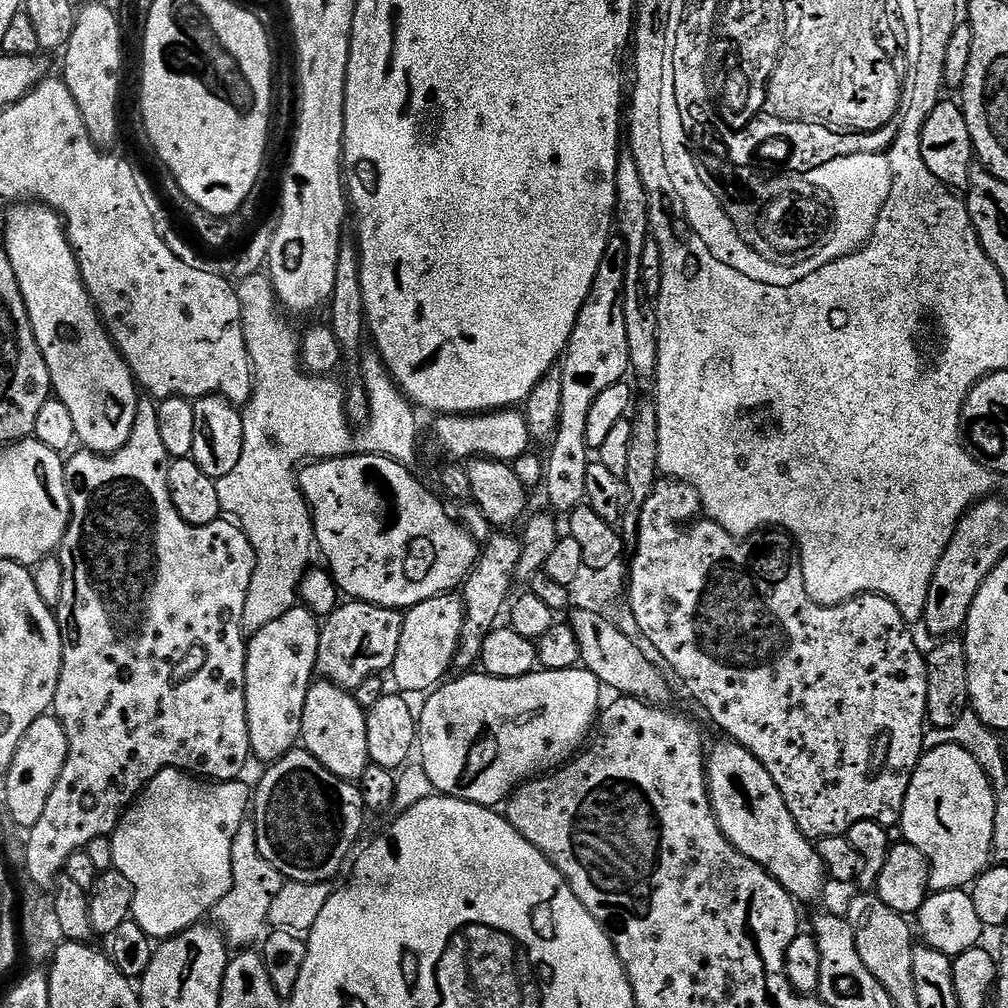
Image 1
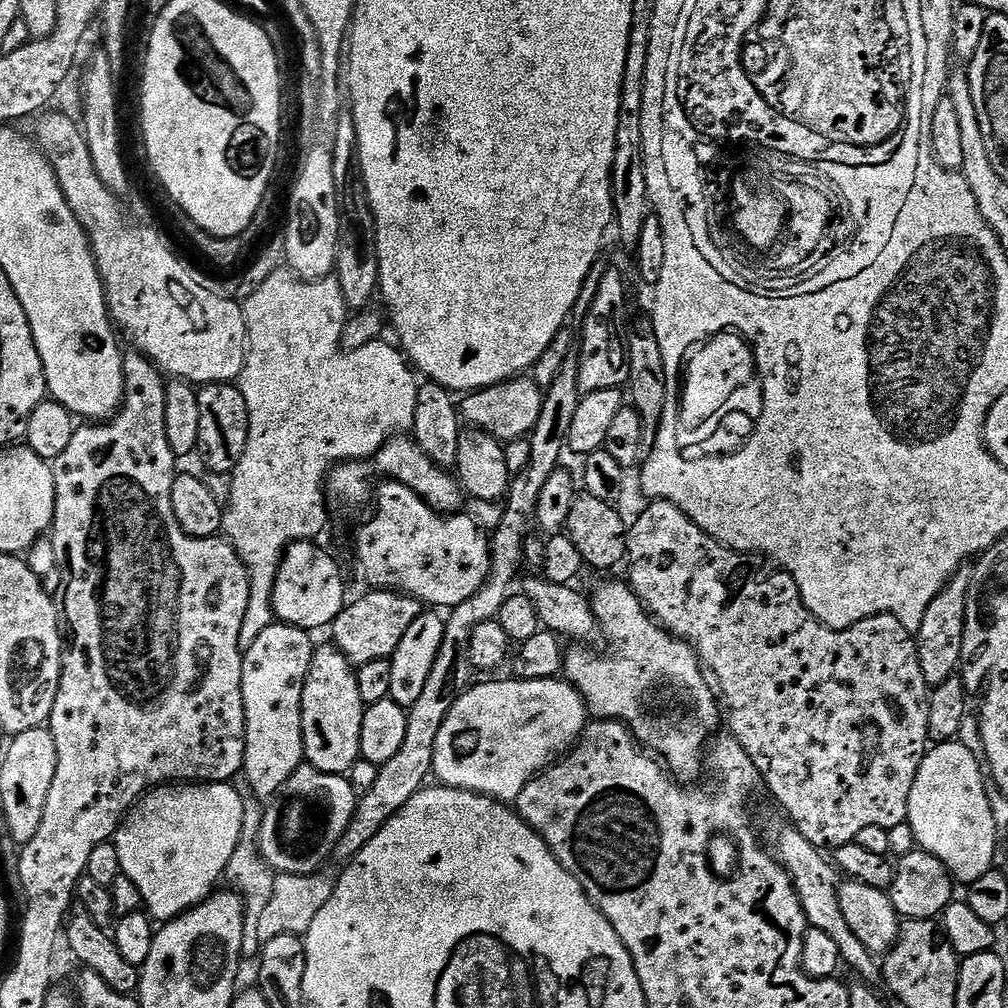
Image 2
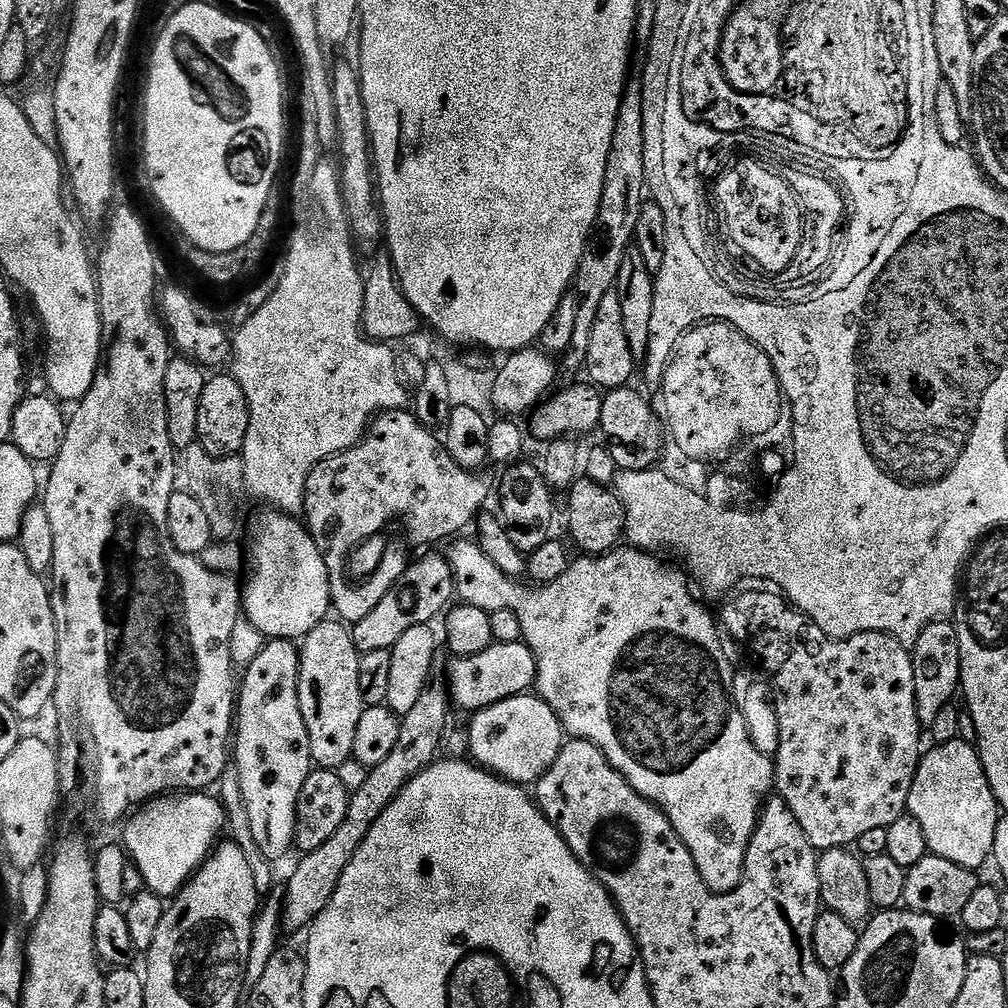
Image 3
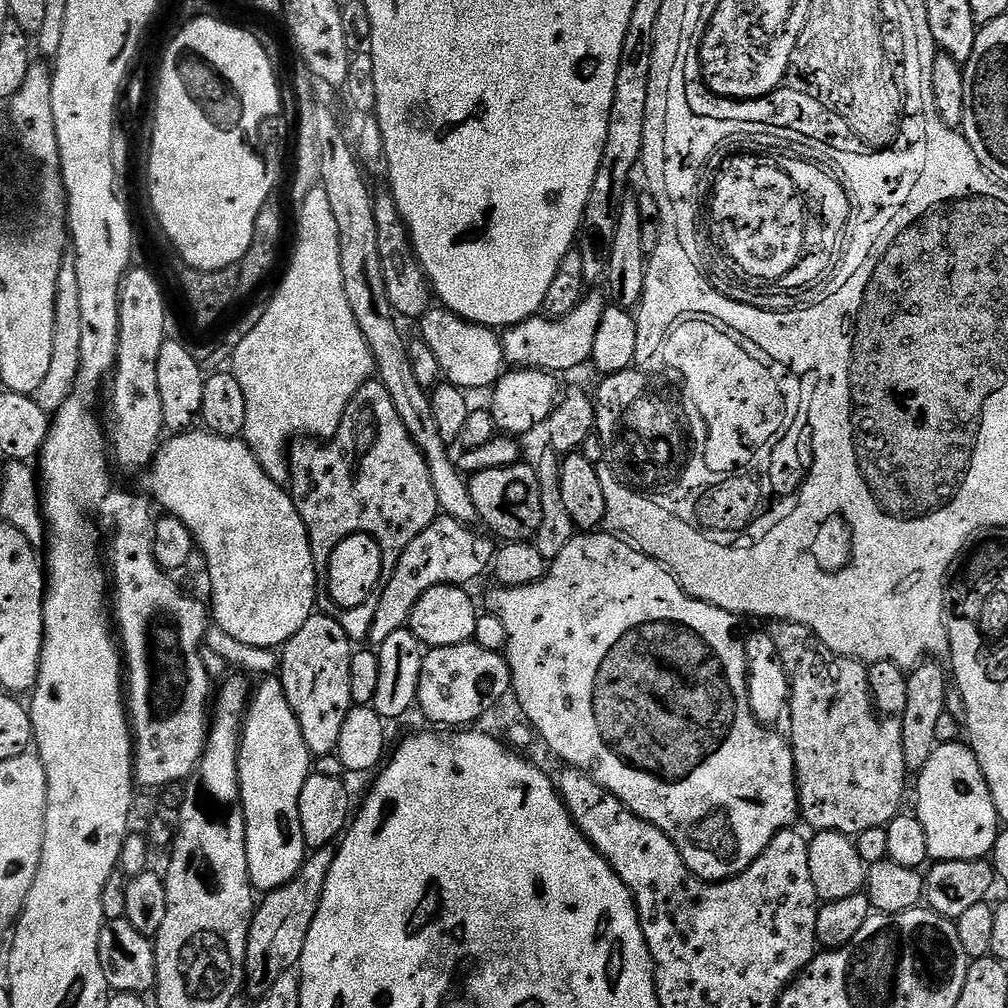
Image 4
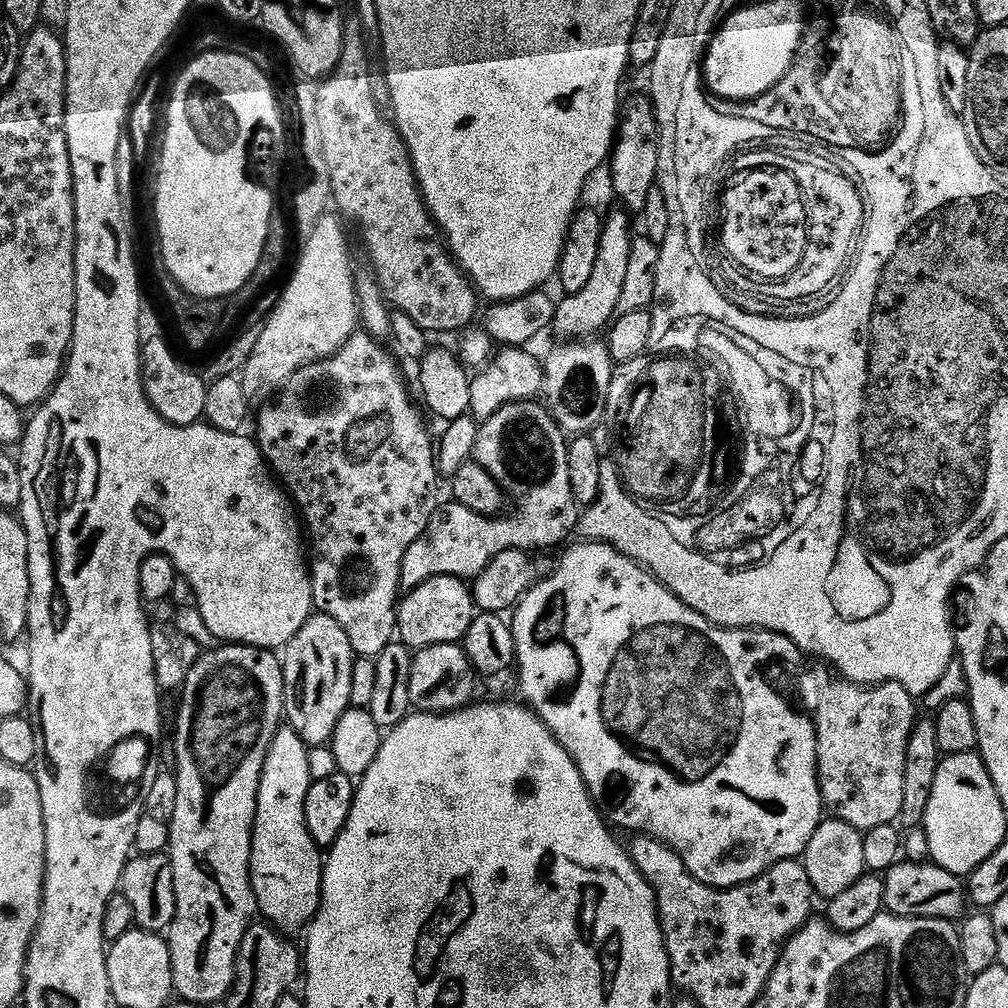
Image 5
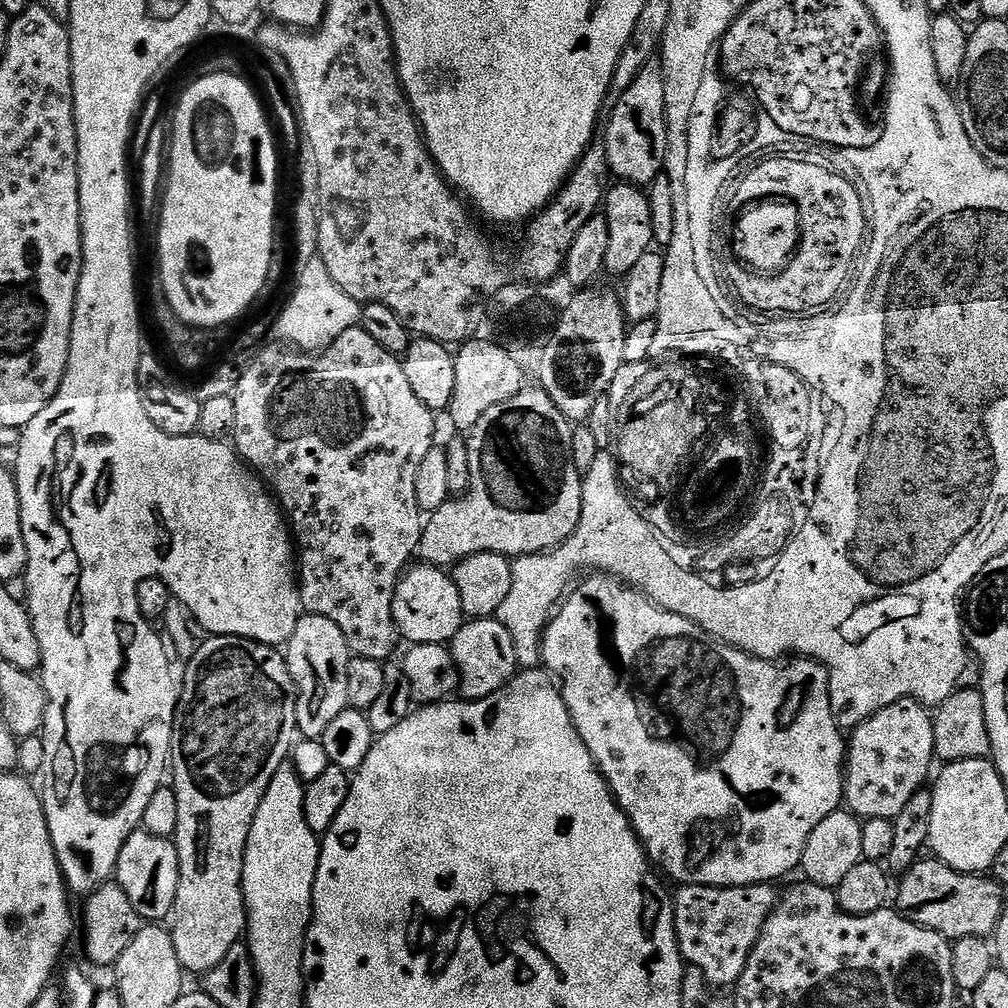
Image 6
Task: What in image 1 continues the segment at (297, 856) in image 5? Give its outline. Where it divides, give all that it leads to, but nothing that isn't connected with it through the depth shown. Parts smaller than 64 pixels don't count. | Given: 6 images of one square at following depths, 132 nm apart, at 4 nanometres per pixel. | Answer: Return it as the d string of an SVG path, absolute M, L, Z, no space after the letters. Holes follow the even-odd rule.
M297 606L282 614L282 618L274 618L270 626L262 626L247 641L246 718L255 759L280 760L301 743L302 710L306 710L306 694L317 675L321 627L311 610Z

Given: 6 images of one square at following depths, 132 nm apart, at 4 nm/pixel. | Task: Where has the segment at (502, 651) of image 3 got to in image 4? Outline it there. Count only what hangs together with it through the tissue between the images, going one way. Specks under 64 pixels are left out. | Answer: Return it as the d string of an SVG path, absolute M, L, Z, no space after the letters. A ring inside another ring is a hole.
M469 642L467 644L459 644L458 646L442 646L441 648L434 648L424 653L424 661L422 662L422 674L420 675L420 681L418 682L418 694L416 695L416 704L418 708L424 711L424 716L432 724L460 724L456 726L472 726L475 720L480 720L504 695L509 695L512 687L512 672L508 668L507 659L501 653L490 652L488 650L482 650L482 646L478 646L475 642Z

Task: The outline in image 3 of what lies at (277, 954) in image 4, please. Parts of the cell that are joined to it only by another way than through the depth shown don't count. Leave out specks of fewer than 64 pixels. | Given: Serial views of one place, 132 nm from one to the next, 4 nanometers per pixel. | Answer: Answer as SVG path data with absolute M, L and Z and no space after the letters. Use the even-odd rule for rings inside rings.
M437 658L432 662L432 669L426 678L426 686L422 686L422 695L418 703L412 707L410 714L400 717L398 742L389 756L378 766L369 768L365 784L348 797L346 818L342 818L342 826L318 846L318 850L303 853L288 880L288 888L283 893L283 919L285 929L307 929L322 910L334 898L334 890L338 890L338 882L342 882L342 873L346 866L350 866L350 858L358 854L358 846L370 834L370 826L382 818L382 810L398 798L401 790L411 782L415 776L428 768L441 755L440 743L444 740L444 731L448 728L448 708L450 697L448 694L448 670L443 659Z

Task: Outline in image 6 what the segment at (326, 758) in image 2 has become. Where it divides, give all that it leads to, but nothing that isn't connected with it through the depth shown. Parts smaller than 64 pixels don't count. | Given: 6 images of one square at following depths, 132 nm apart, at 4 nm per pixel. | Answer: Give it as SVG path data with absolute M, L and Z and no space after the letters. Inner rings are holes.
M301 615L298 626L286 645L288 669L298 693L296 727L301 737L320 740L330 722L334 722L338 714L349 711L350 664L353 657L342 630L338 630L338 626L330 622L330 618Z

